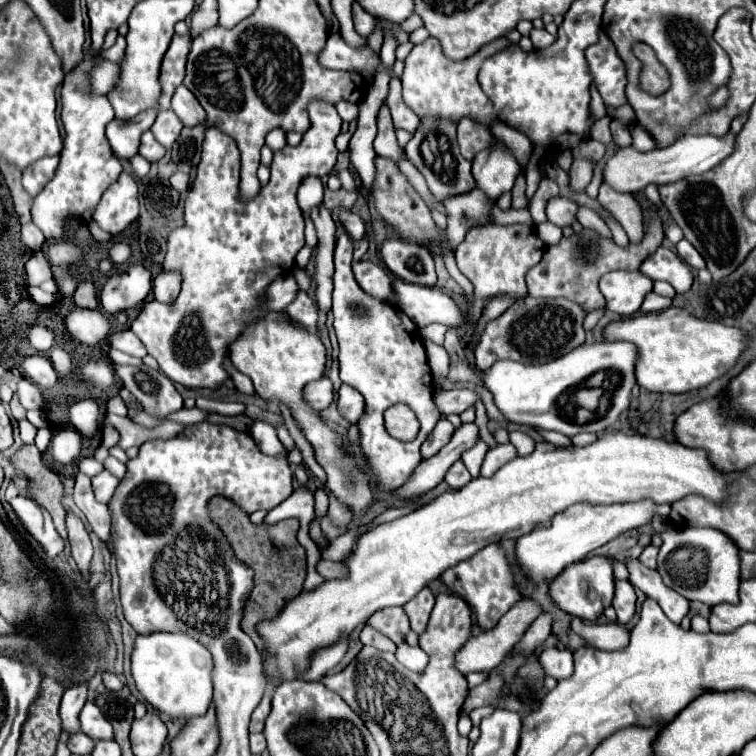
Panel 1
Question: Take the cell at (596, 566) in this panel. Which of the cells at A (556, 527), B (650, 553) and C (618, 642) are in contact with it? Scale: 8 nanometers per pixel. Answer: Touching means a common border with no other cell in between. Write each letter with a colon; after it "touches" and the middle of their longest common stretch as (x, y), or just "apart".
A: touches (565, 566)
B: apart
C: touches (582, 619)

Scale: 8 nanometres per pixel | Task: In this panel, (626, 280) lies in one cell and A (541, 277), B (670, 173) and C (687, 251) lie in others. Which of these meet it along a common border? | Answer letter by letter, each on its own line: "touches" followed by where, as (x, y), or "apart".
A: touches (609, 272)
B: apart
C: apart

